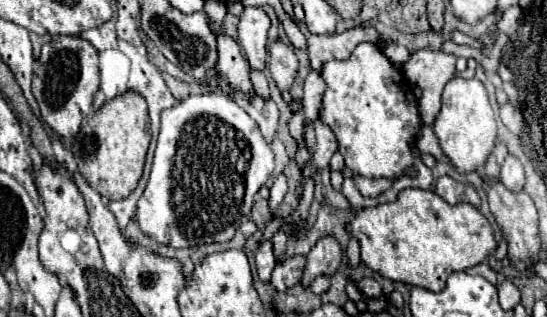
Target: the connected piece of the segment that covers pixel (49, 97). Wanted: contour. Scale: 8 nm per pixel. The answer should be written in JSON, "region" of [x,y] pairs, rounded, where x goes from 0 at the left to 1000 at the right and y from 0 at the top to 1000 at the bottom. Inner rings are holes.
{"region":[[[106,110],[77,161],[59,249],[59,293],[69,319],[80,382],[110,426],[139,426],[154,363],[168,344],[172,300],[183,268],[179,161],[150,117]]]}

